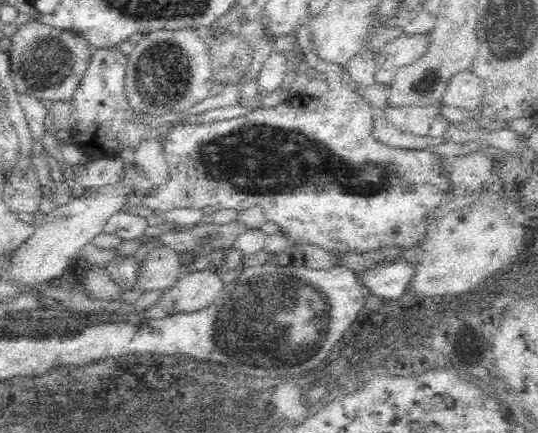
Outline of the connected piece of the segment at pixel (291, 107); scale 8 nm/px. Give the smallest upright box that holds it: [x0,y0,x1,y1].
[135,24,447,252]

